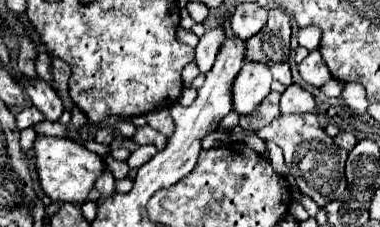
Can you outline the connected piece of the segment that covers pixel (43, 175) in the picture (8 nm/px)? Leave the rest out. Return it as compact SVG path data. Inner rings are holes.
M37 138L35 140L37 154L37 172L41 180L41 188L53 202L77 202L83 204L89 192L95 186L95 180L105 170L105 160L87 150L81 142L71 138Z

